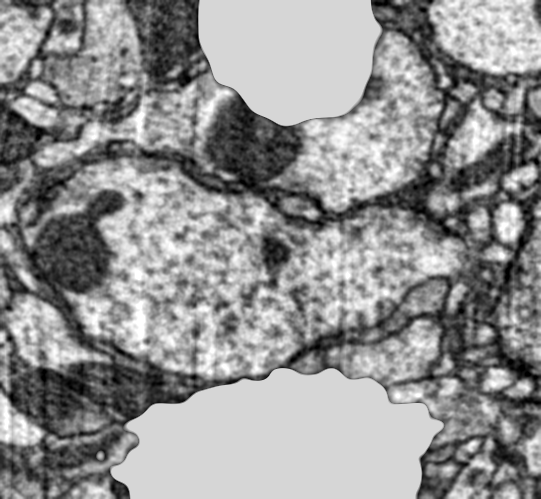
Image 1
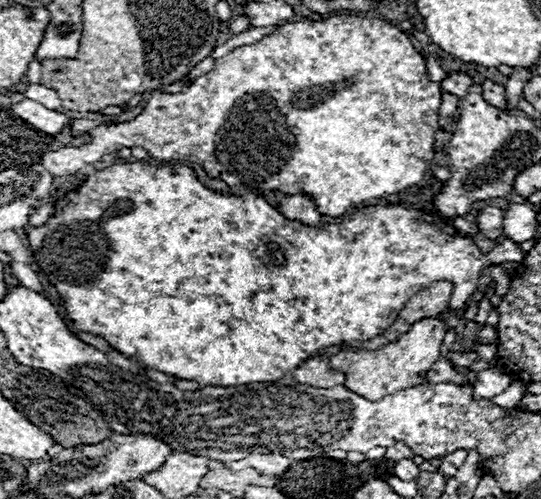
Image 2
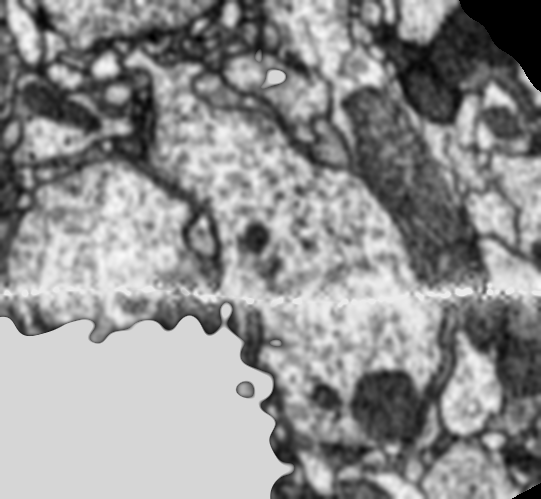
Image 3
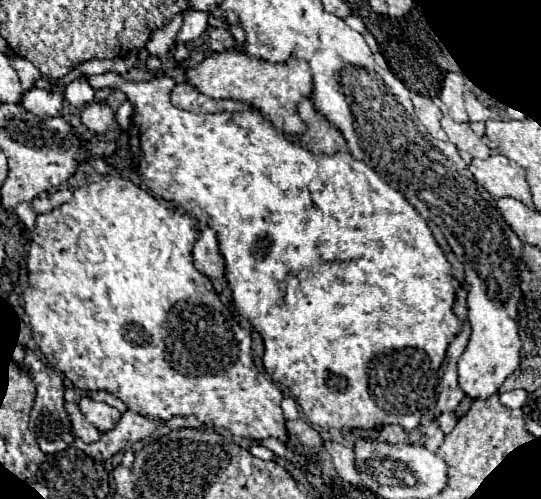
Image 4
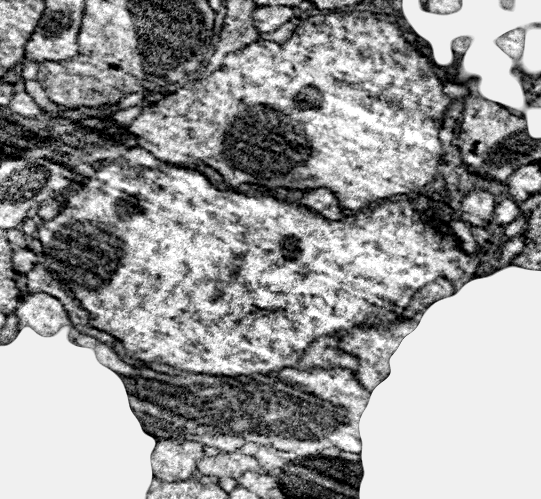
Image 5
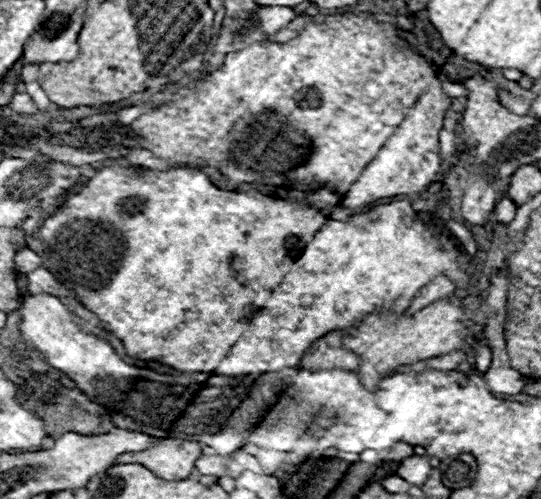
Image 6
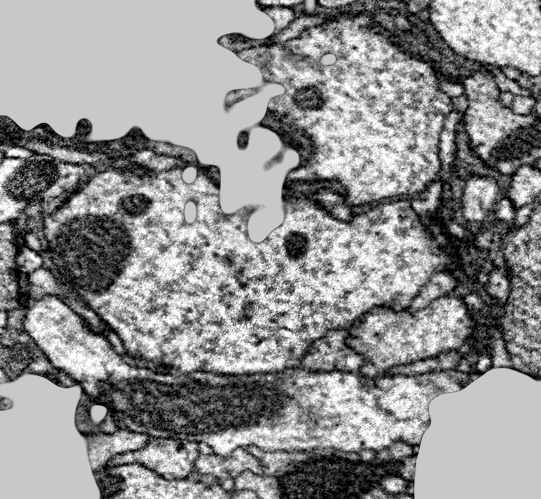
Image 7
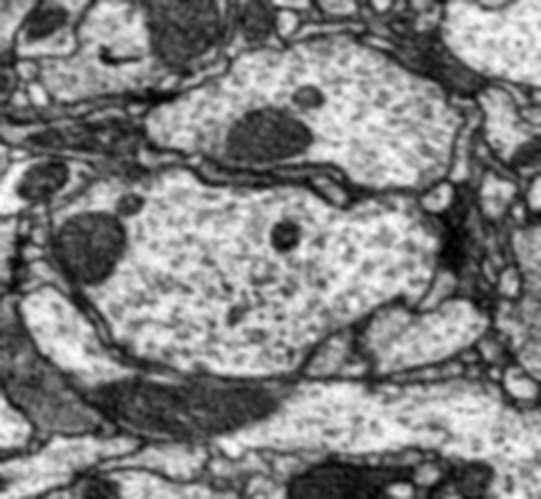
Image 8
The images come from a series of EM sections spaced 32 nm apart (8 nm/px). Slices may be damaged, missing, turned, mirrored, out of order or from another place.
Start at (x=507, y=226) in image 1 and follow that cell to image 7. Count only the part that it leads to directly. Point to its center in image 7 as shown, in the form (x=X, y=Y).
(x=504, y=210)

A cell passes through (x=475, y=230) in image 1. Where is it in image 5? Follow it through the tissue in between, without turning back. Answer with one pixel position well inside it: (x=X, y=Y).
(x=478, y=206)

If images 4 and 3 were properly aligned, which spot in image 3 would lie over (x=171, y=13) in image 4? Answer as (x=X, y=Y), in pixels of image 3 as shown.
(x=210, y=0)

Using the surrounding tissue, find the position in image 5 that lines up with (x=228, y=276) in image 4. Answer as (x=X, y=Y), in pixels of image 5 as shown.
(x=291, y=208)

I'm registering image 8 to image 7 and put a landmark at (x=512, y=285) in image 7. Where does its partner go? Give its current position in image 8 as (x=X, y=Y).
(x=522, y=290)

